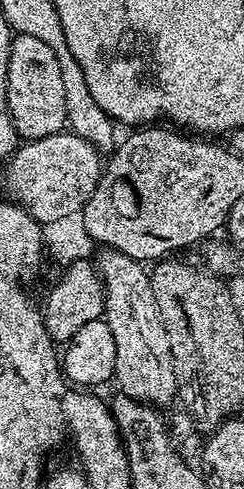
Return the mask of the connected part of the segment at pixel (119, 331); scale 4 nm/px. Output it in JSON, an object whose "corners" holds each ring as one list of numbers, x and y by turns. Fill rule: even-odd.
{"corners":[[111,248,101,249,101,254,94,258,94,265,100,279,104,282,104,321,108,323,114,335,114,375,115,385,120,385,120,394,133,398,138,404,149,402,152,406,168,406,177,397,176,377,174,376,174,356,170,352,170,336,158,316,154,300,154,288,145,263,136,262,130,256]]}

